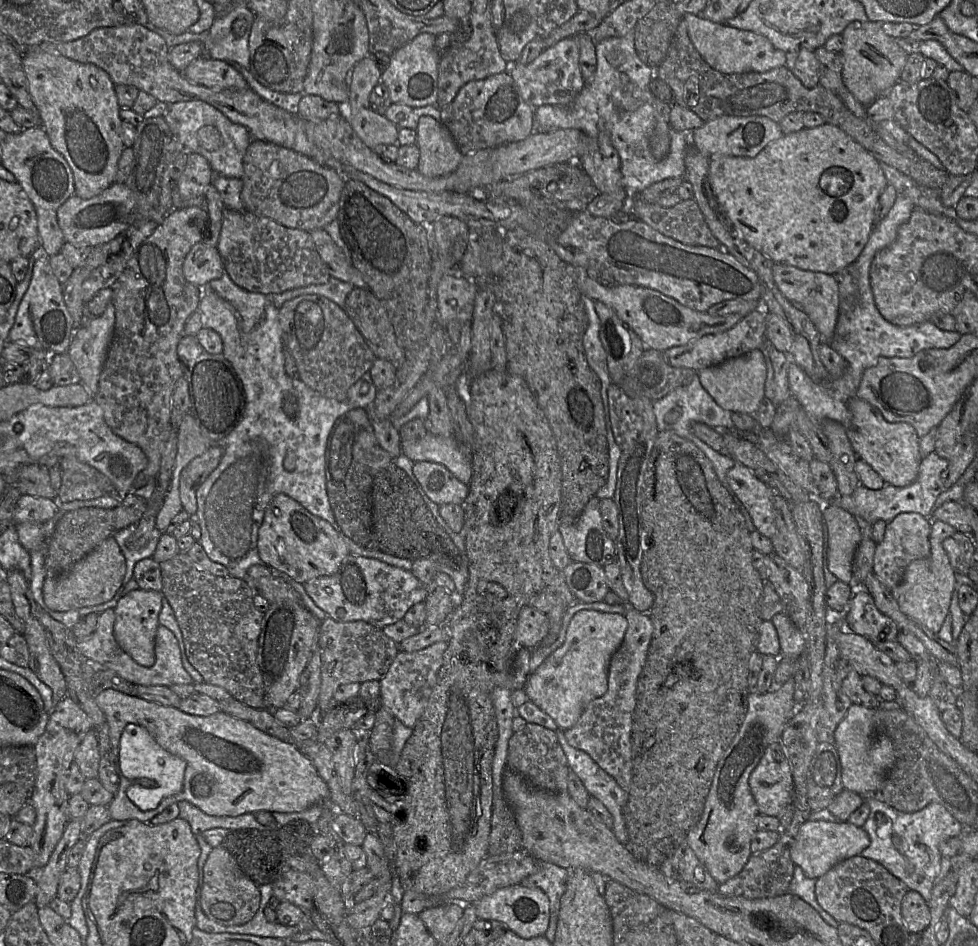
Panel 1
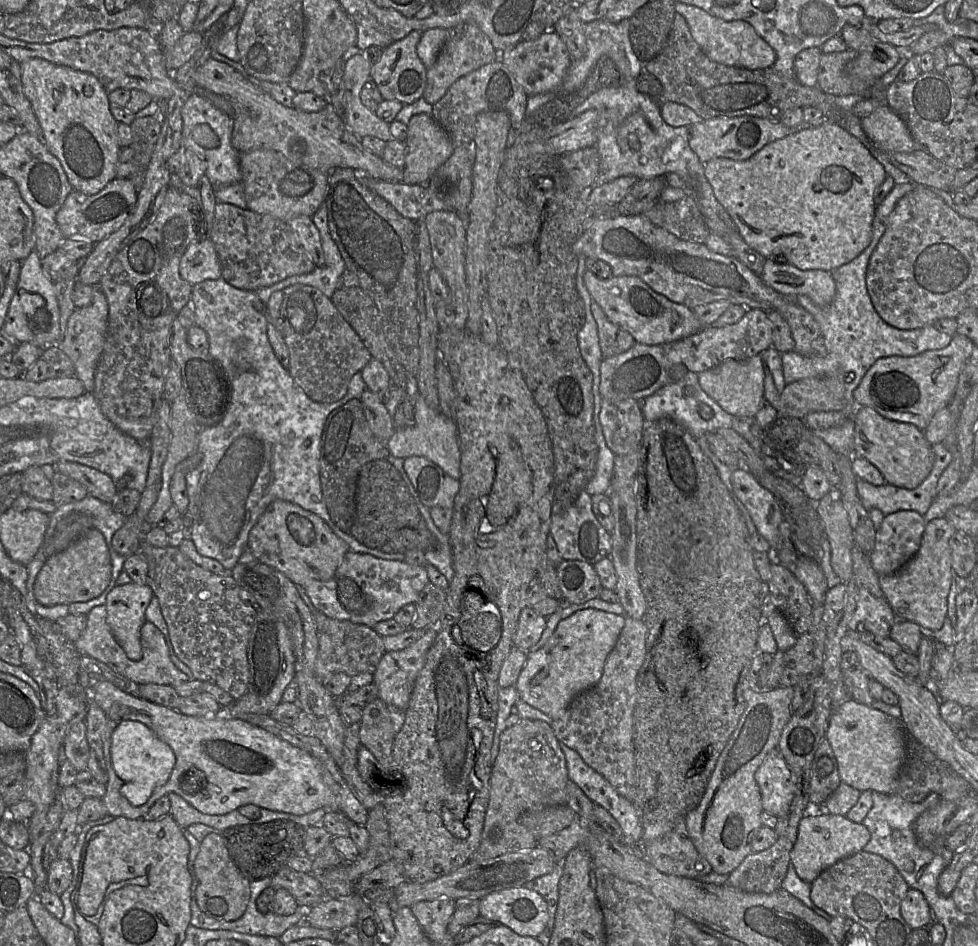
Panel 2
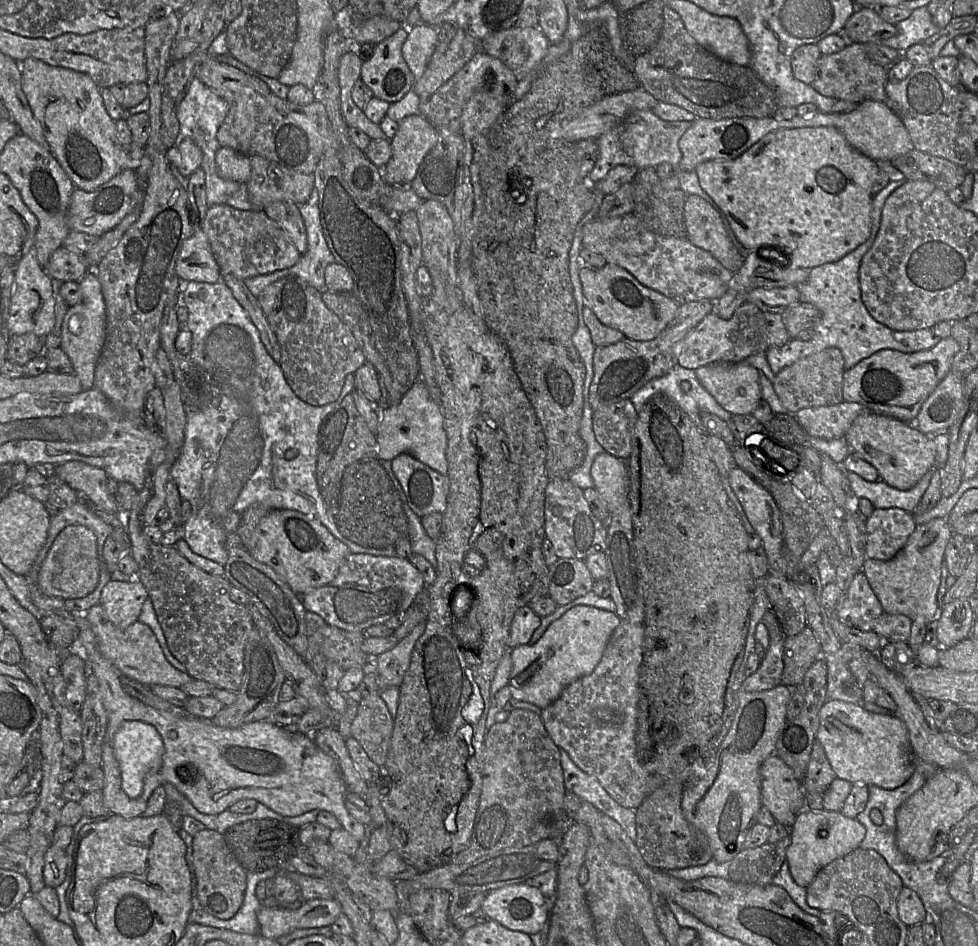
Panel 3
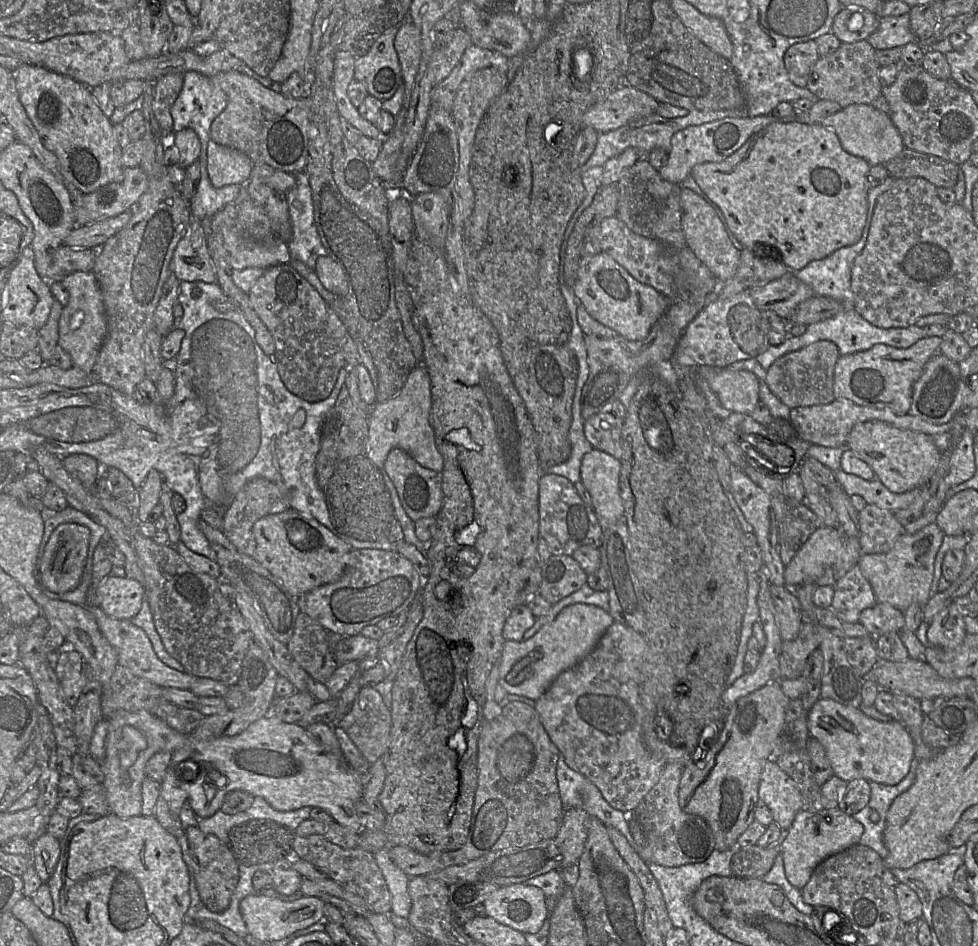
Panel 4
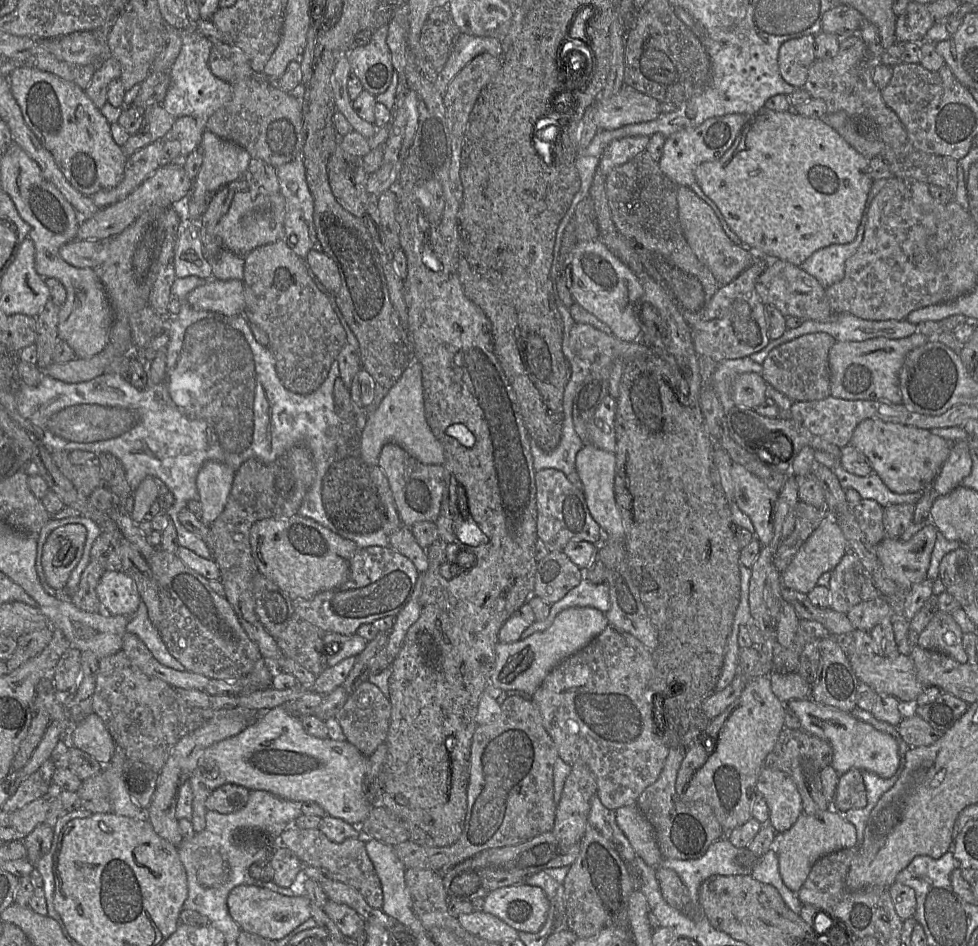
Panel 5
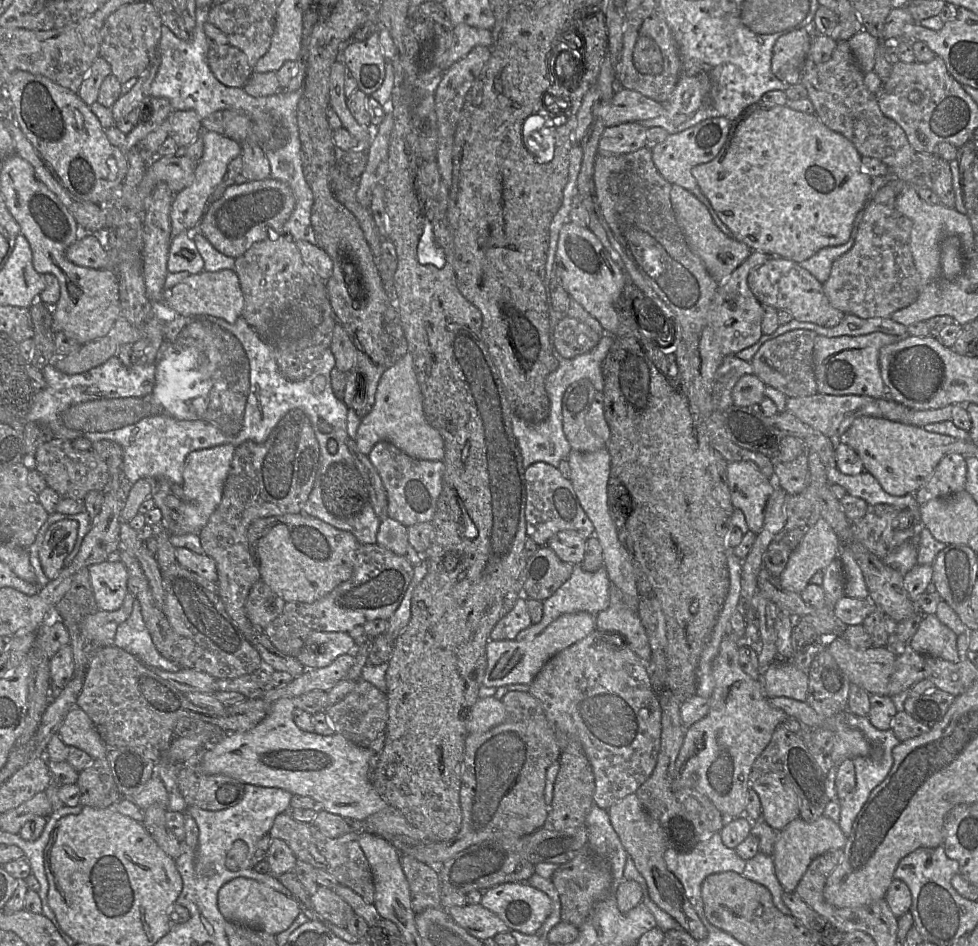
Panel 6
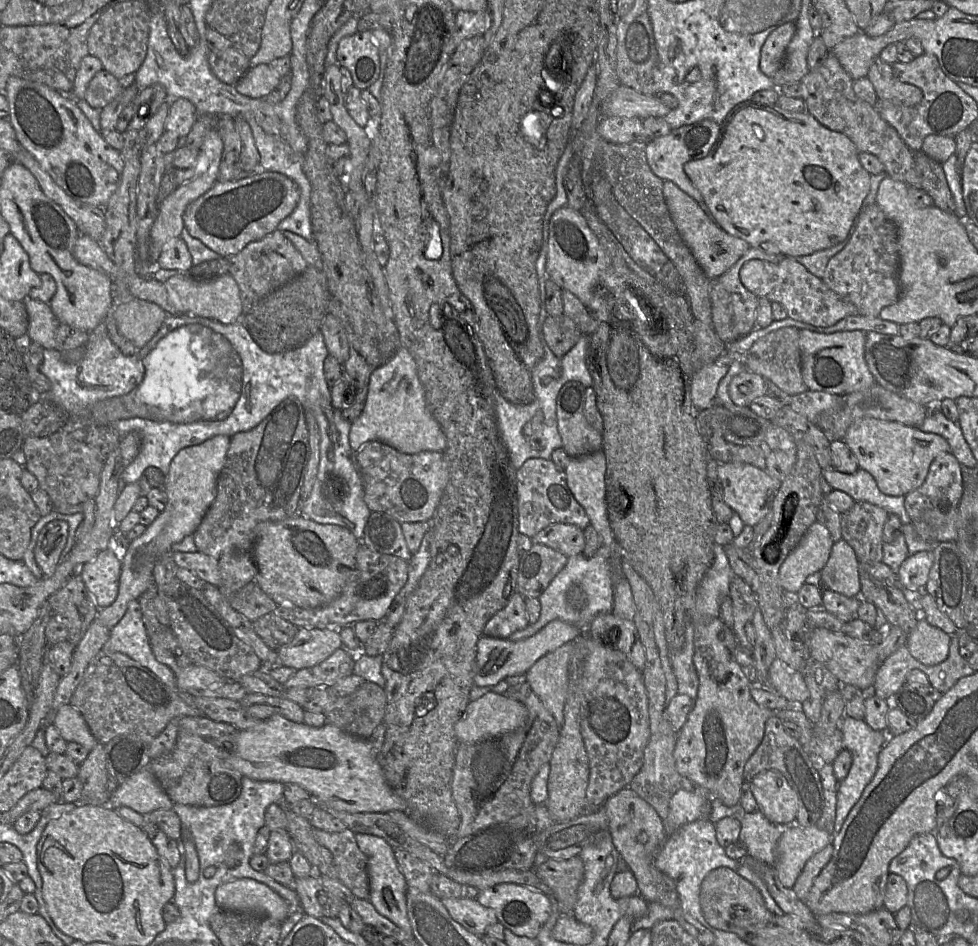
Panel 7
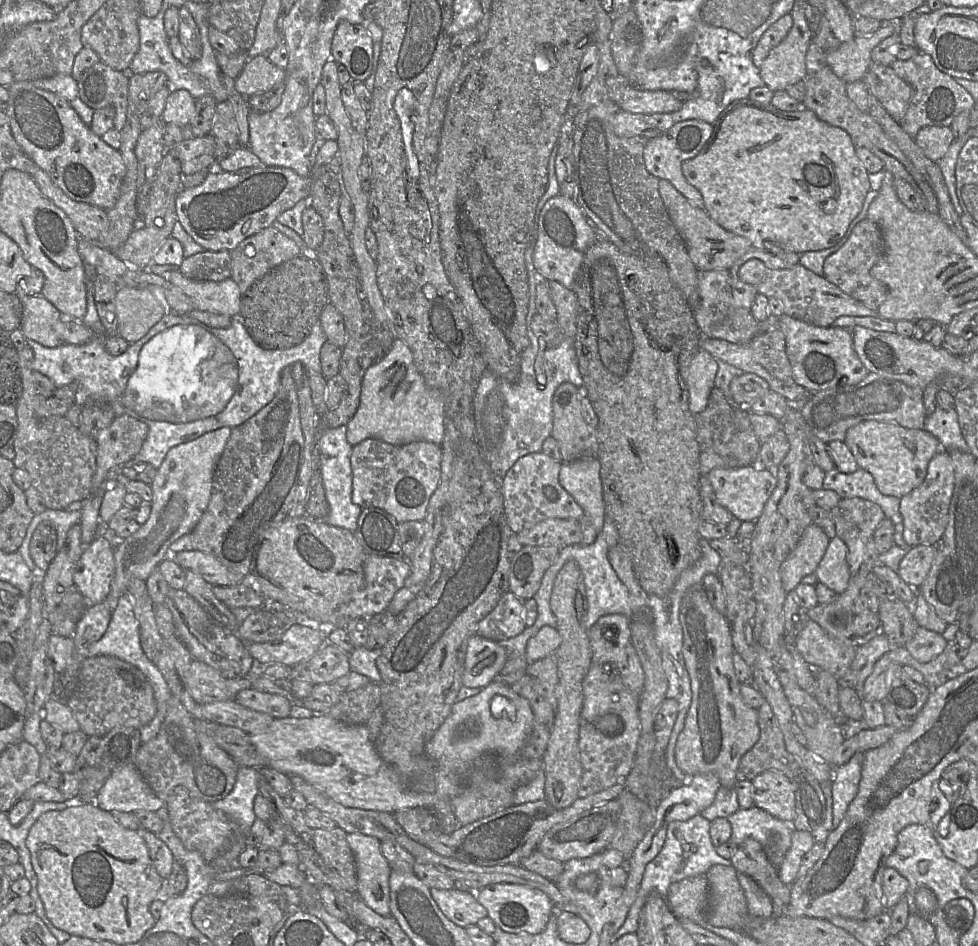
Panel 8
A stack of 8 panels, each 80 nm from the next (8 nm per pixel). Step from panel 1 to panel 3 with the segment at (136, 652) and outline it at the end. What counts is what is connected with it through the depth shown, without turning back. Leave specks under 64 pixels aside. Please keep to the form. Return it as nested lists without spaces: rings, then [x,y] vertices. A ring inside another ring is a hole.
[[[131,577],[130,581],[111,579],[102,589],[99,605],[112,624],[126,629],[138,621],[147,598],[148,592],[137,578]]]

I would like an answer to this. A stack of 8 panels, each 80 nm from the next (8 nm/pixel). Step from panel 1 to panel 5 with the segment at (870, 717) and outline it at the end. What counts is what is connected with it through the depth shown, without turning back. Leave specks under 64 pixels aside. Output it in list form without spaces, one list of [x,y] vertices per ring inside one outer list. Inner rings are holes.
[[[811,698],[791,700],[785,706],[798,717],[803,731],[809,735],[827,740],[831,744],[833,757],[830,765],[839,776],[852,768],[872,772],[881,778],[891,778],[900,774],[903,767],[903,758],[899,753],[898,743],[893,736],[858,720],[848,712],[817,703]]]

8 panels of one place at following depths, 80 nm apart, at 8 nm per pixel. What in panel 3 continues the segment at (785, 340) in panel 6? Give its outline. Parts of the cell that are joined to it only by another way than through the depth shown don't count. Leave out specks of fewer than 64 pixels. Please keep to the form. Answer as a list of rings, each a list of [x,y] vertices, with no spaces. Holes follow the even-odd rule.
[[[837,348],[824,350],[801,358],[775,374],[773,389],[780,403],[792,415],[801,409],[833,406],[843,402],[844,360]]]

